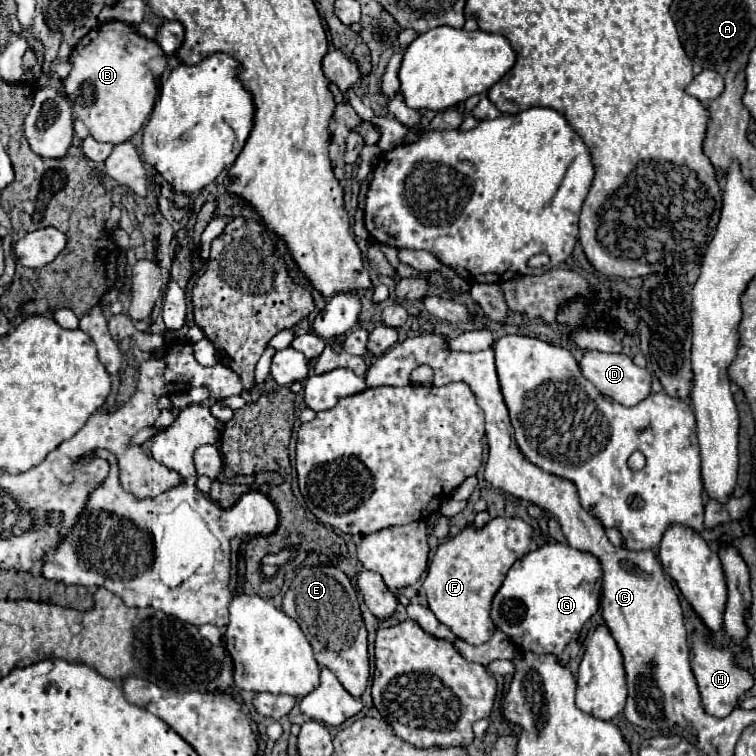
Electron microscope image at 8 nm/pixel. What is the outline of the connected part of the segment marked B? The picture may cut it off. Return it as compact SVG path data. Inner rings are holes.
M106 22L76 44L70 64L72 72L64 80L64 92L74 118L86 124L92 138L116 146L142 130L158 94L156 78L166 70L166 54L154 40L136 34L124 22Z

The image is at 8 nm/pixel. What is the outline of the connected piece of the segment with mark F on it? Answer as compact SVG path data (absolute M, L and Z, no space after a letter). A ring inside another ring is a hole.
M494 518L482 530L468 526L458 536L444 540L430 562L424 580L428 604L436 618L472 646L488 642L496 628L490 618L492 598L502 586L510 566L528 554L526 544L534 544L532 526L520 518Z

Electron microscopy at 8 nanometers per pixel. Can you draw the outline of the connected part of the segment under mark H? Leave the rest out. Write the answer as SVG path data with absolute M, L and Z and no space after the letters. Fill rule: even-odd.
M700 632L690 634L690 652L692 652L692 672L698 682L704 710L716 718L726 718L736 708L738 700L754 686L754 676L736 664L736 658L728 646L726 648L718 646Z

